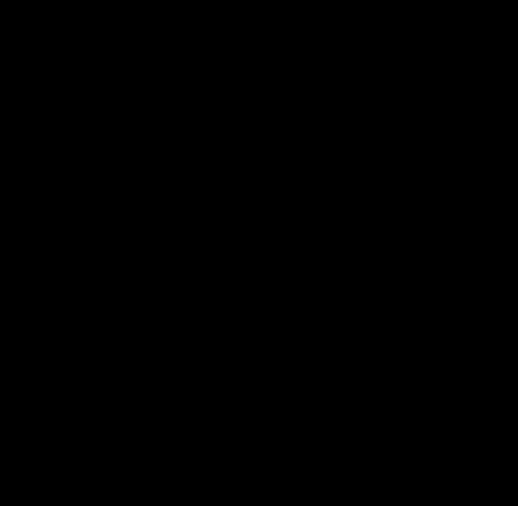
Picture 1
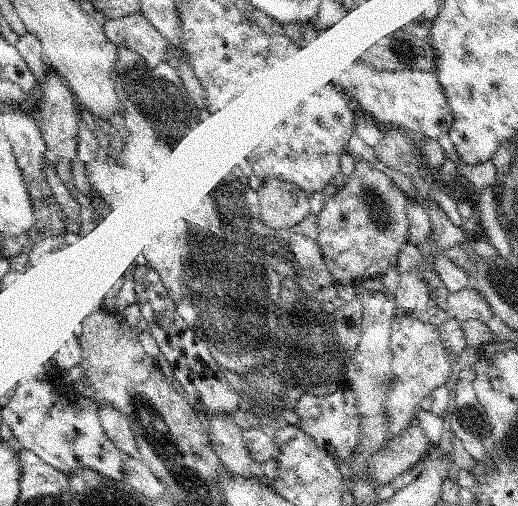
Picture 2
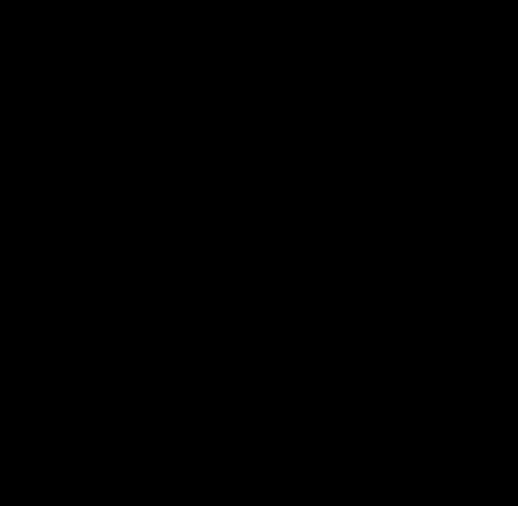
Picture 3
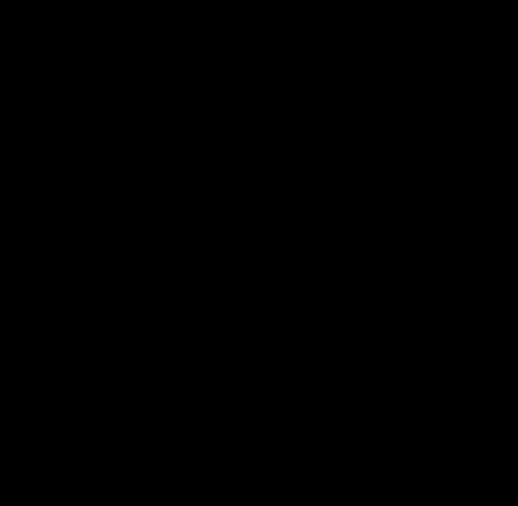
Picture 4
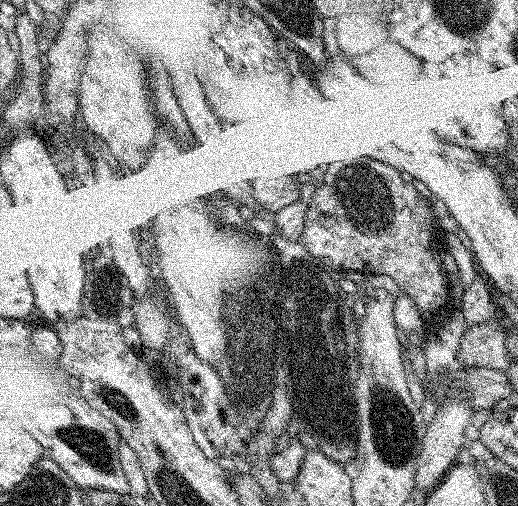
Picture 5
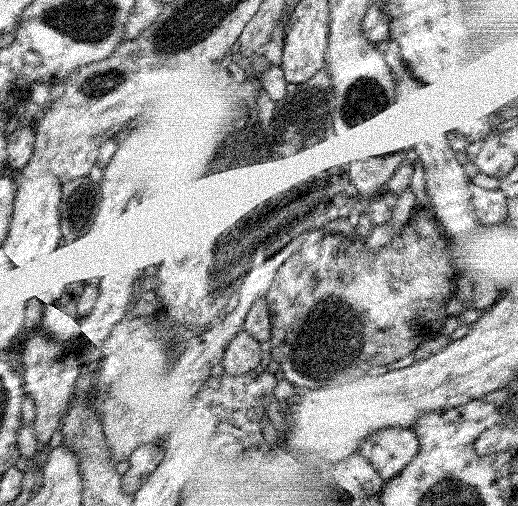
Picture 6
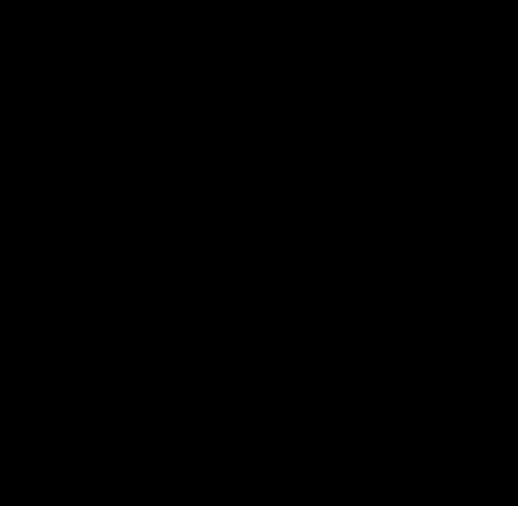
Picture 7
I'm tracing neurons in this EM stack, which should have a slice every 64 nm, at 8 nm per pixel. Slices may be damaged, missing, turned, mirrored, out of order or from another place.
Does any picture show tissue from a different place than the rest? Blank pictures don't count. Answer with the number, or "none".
none

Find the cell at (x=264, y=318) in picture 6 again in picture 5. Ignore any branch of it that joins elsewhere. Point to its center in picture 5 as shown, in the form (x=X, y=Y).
(x=289, y=219)

